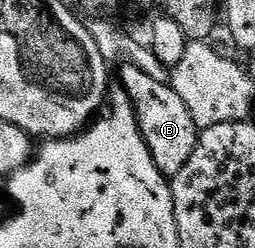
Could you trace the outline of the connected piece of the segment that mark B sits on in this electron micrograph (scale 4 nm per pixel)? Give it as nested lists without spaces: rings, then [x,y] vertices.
[[[124,65],[119,71],[121,89],[129,96],[135,109],[135,119],[143,133],[145,144],[153,156],[153,164],[161,173],[173,176],[185,168],[189,156],[193,156],[193,148],[197,144],[201,130],[195,125],[193,116],[189,114],[186,104],[178,96],[171,84],[158,82],[153,77],[135,66]]]

